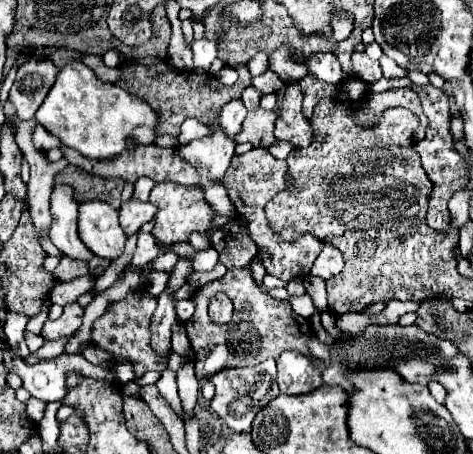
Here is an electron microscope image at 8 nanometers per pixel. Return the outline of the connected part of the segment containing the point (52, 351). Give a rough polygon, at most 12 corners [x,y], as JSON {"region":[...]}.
{"region":[[70,338],[46,341],[38,352],[24,359],[33,365],[54,358],[64,352]]}

